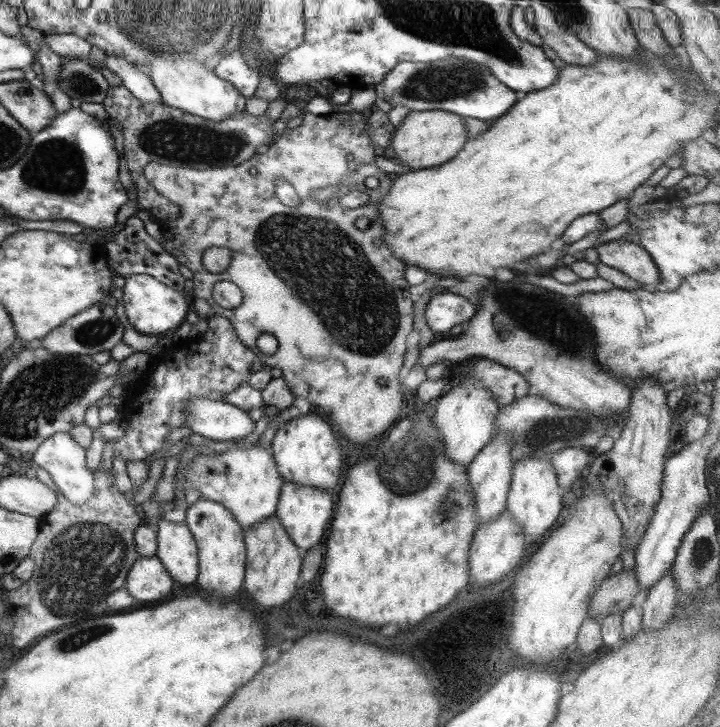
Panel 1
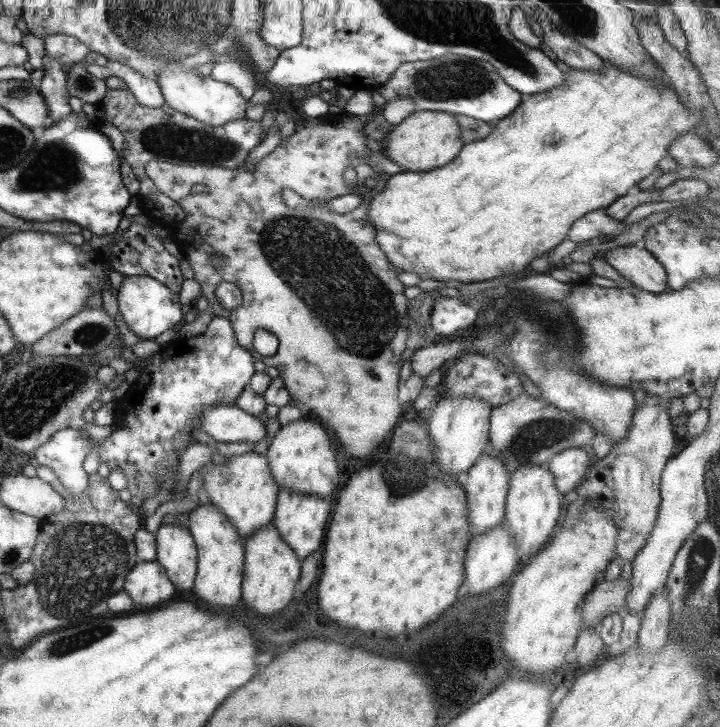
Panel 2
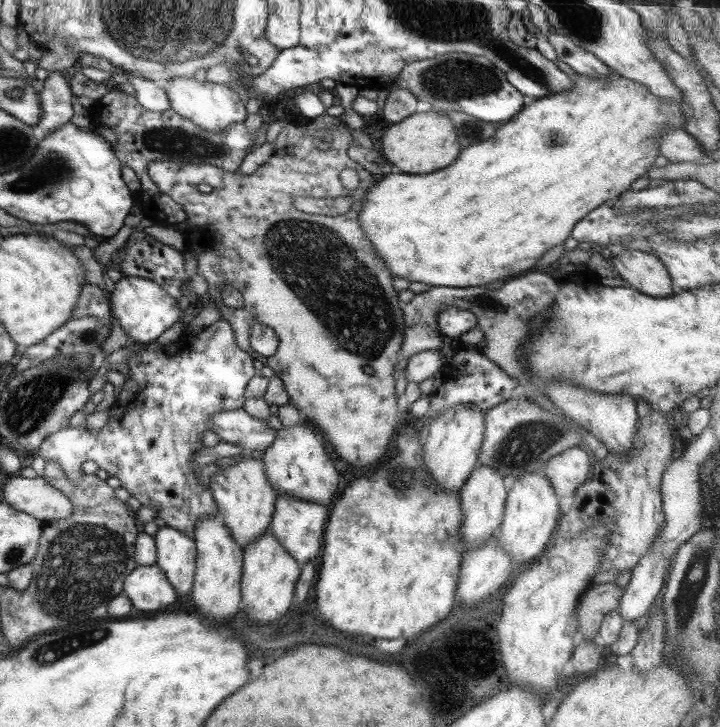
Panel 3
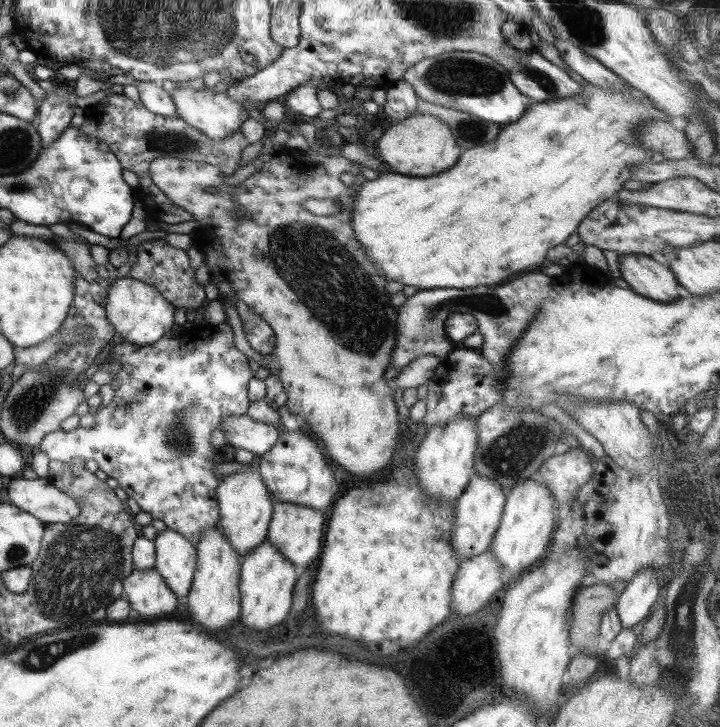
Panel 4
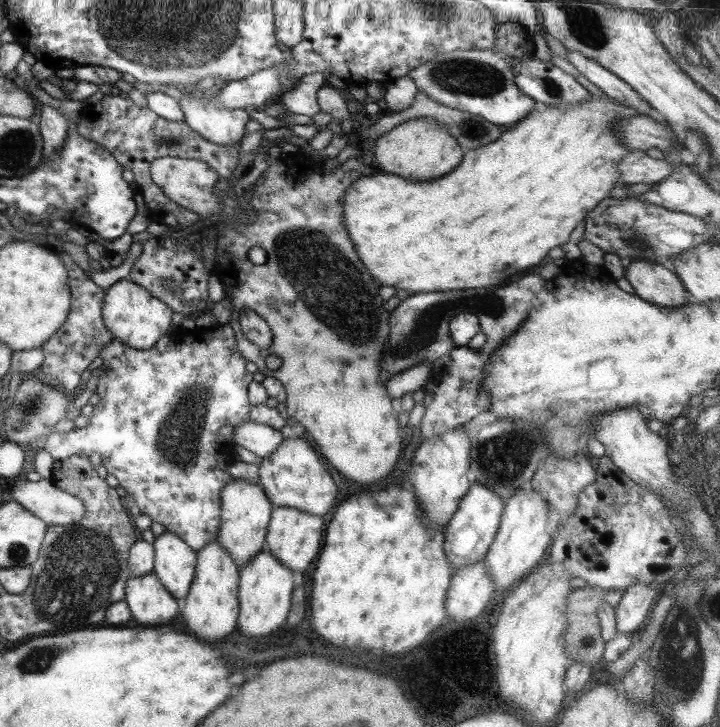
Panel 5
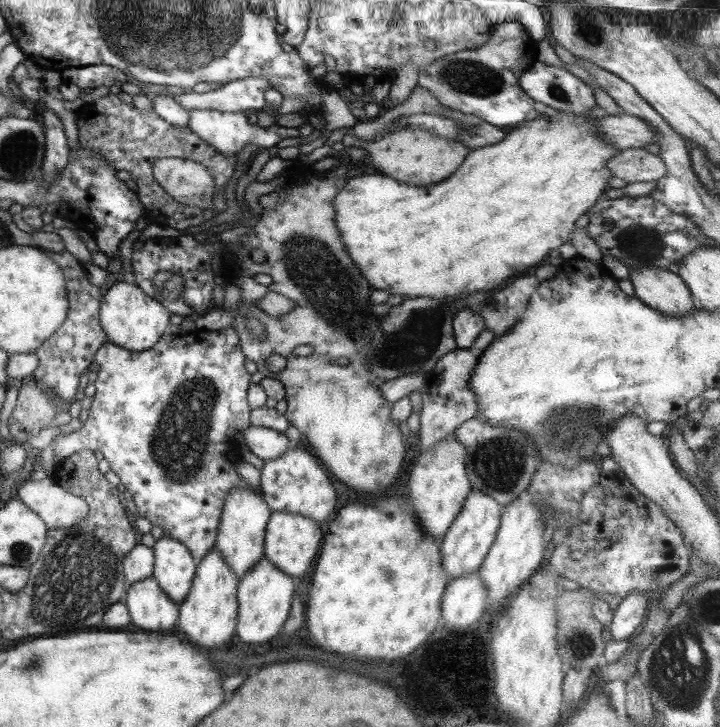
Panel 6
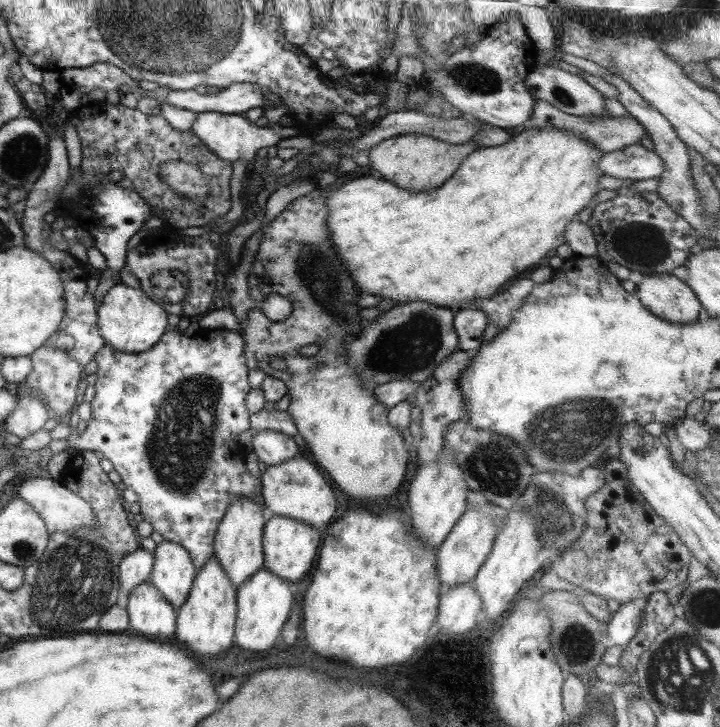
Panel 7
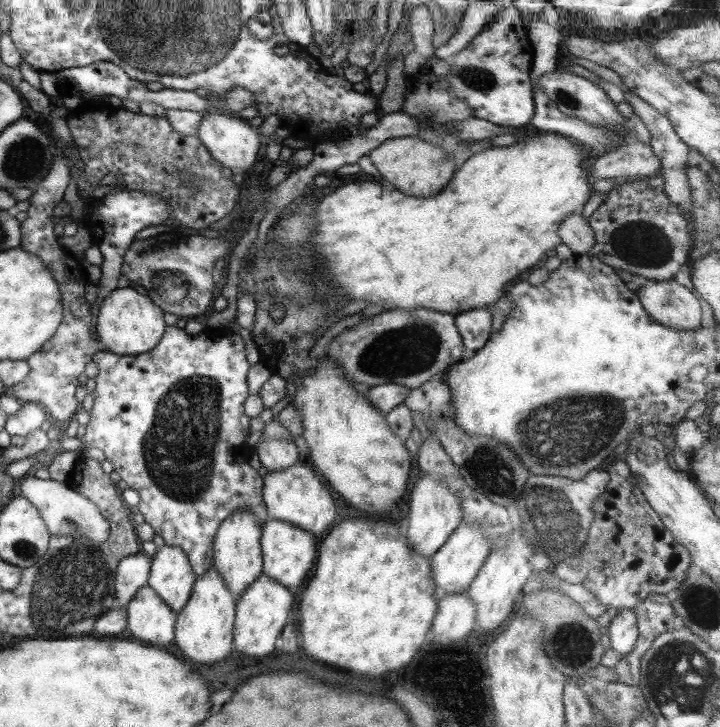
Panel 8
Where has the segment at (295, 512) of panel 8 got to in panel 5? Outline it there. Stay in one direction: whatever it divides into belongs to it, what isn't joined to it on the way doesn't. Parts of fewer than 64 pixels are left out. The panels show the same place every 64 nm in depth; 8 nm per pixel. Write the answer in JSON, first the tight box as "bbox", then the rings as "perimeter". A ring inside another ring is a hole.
{"bbox":[259,431,336,518],"perimeter":[[[301,431],[292,439],[282,440],[280,448],[260,460],[259,482],[264,494],[273,506],[292,507],[298,510],[328,518],[336,504],[336,484],[324,466],[319,452],[302,435]]]}

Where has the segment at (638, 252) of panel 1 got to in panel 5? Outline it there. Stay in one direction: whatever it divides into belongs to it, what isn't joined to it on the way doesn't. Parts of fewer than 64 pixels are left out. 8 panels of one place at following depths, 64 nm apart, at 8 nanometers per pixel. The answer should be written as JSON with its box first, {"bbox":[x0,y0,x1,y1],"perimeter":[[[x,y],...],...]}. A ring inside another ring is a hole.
{"bbox":[624,261,690,309],"perimeter":[[[625,261],[624,276],[640,298],[665,309],[681,307],[690,299],[678,275],[660,263]]]}

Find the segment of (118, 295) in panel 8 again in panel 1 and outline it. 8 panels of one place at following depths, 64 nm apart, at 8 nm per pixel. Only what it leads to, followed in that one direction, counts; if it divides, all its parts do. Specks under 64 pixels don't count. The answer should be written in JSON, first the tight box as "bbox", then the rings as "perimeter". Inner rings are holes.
{"bbox":[124,274,191,336],"perimeter":[[[131,274],[125,277],[124,287],[125,313],[129,322],[142,334],[160,336],[166,330],[177,329],[186,319],[191,309],[190,297],[174,290],[149,274]]]}

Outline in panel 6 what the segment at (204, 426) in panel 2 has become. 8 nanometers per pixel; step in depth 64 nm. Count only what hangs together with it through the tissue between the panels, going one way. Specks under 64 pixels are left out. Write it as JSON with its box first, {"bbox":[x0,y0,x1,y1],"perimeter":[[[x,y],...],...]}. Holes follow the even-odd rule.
{"bbox":[241,426,291,462],"perimeter":[[[252,426],[241,432],[242,440],[248,445],[250,451],[265,462],[284,456],[290,449],[291,442],[283,432]]]}

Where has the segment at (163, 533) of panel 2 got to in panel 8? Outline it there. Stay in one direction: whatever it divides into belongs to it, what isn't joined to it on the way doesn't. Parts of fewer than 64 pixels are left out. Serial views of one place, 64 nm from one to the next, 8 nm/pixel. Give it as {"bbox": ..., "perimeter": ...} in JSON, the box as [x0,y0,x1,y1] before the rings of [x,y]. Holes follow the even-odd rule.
{"bbox":[147,547,196,613],"perimeter":[[[158,547],[153,556],[147,585],[155,590],[172,610],[177,613],[186,606],[192,594],[196,576],[187,554],[180,547]]]}

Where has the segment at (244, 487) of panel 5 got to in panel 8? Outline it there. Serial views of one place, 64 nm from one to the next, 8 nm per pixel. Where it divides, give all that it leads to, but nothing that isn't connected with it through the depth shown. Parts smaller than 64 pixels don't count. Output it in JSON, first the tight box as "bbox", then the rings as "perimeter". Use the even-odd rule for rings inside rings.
{"bbox":[213,509,263,600],"perimeter":[[[234,509],[232,514],[220,523],[213,538],[213,566],[221,574],[225,585],[238,600],[239,596],[263,573],[263,552],[261,549],[261,524],[246,509]]]}

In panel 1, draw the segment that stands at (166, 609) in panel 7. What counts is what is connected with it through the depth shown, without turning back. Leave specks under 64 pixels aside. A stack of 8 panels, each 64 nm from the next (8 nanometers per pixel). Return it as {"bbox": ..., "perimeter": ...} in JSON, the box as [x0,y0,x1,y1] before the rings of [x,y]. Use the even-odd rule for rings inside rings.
{"bbox":[125,555,174,602],"perimeter":[[[156,555],[141,556],[129,571],[125,587],[138,602],[164,602],[174,581]]]}

